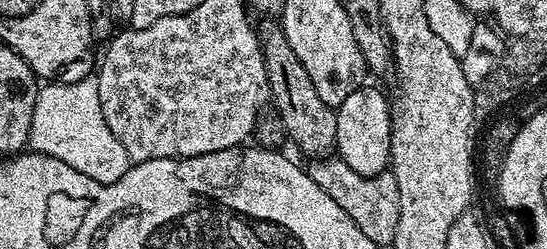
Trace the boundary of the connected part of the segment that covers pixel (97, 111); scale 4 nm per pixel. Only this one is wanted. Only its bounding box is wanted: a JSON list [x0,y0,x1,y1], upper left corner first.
[28,74,130,183]

